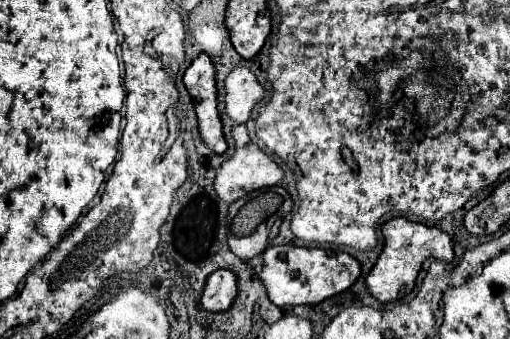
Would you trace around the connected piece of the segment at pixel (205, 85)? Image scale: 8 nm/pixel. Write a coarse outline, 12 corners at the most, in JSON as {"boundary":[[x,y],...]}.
{"boundary":[[200,53],[184,73],[198,127],[214,153],[228,143],[218,115],[216,73]]}

